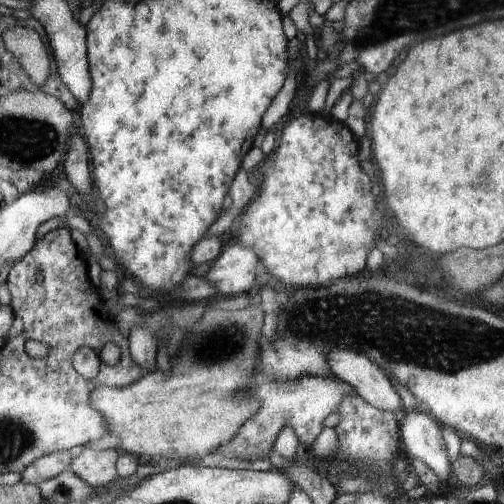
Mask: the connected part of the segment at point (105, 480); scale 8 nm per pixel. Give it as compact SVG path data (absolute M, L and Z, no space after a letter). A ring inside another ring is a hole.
M84 447L77 457L72 458L70 470L92 488L107 486L119 478L116 470L119 453L116 448L96 450Z

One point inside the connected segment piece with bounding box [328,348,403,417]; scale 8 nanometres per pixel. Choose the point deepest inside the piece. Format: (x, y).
(368, 379)

